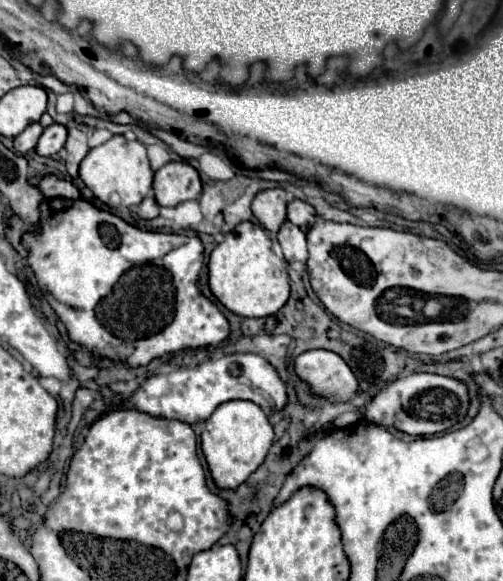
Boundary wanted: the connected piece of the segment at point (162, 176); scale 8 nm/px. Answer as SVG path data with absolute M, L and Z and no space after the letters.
M170 161L154 175L156 201L162 207L176 207L190 199L200 199L202 181L198 171L186 161Z

